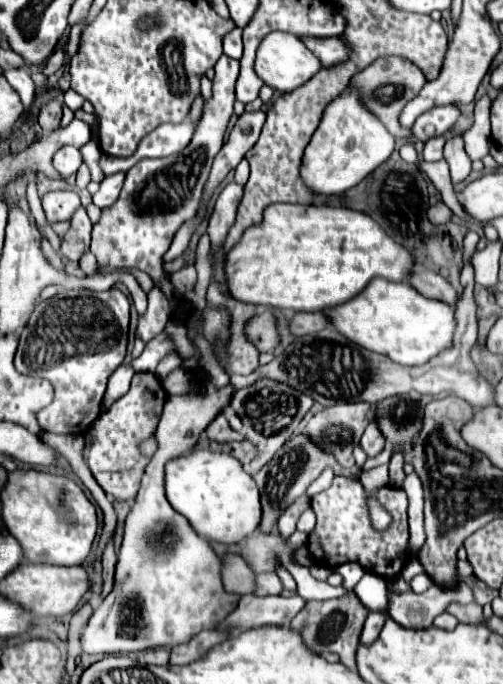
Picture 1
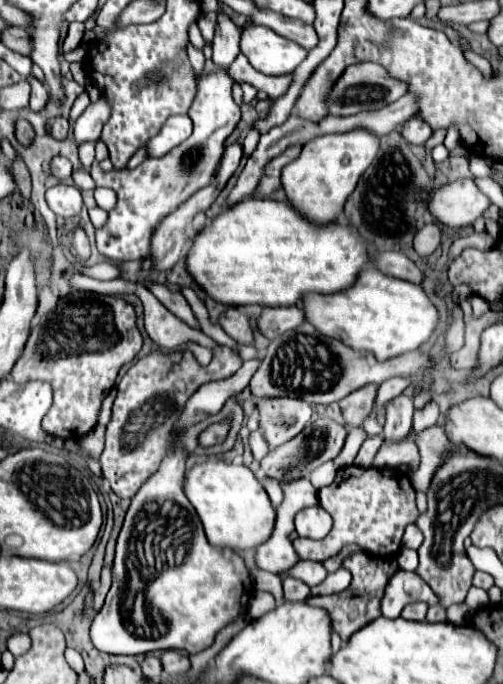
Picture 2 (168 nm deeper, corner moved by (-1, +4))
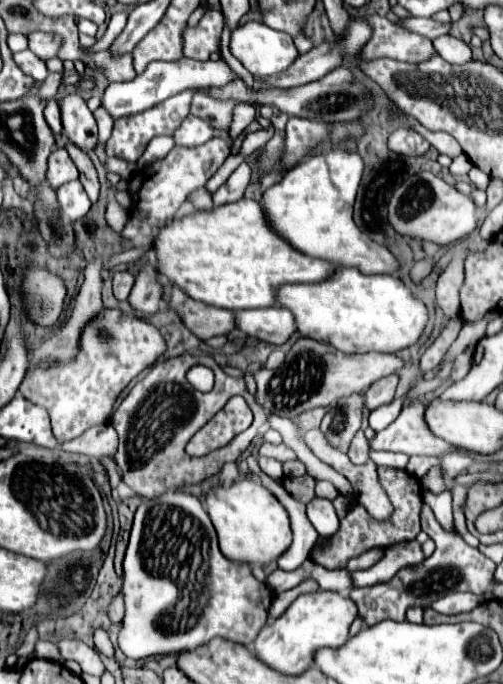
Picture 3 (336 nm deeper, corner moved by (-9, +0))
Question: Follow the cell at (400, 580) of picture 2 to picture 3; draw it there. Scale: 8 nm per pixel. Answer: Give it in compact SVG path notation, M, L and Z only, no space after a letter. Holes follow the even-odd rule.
M451 593L451 595L445 595L439 601L435 601L431 605L431 609L445 613L445 615L457 615L457 613L475 609L481 601L483 601L483 597L473 595L473 593Z

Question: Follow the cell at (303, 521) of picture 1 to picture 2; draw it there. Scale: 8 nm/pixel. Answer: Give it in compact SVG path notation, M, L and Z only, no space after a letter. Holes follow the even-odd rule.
M319 505L301 509L295 515L295 529L299 537L309 537L309 539L323 539L331 531L331 515L321 509Z

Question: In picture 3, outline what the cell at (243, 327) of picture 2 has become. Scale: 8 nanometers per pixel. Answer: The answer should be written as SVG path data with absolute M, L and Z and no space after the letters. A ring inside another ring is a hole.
M187 299L185 303L175 307L177 315L185 323L185 327L197 335L199 339L209 339L215 335L225 335L235 329L233 313L227 309L217 309L211 305L203 305L199 301Z

